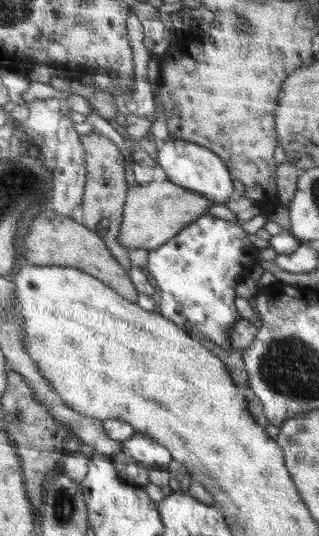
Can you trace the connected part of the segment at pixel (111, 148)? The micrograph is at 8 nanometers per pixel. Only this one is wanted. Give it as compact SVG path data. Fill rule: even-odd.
M98 131L90 134L80 134L80 141L83 143L85 153L86 179L83 193L82 221L84 227L96 232L100 239L104 240L110 252L125 269L134 266L128 257L126 247L117 239L123 223L123 207L125 206L129 185L125 181L126 169L124 168L124 157L119 150L118 143Z

